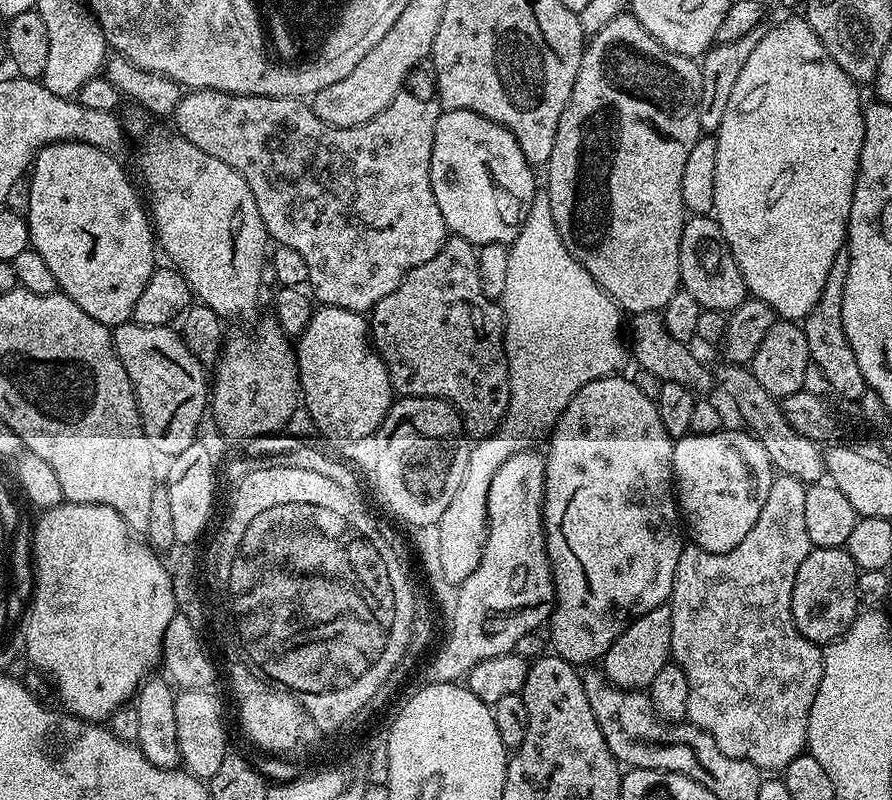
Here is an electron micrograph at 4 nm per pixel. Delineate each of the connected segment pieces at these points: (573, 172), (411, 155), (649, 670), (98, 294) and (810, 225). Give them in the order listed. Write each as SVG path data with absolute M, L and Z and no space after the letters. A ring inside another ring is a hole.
M625 14L623 16L616 16L614 22L609 22L606 26L602 26L602 30L595 32L591 39L587 41L584 49L584 57L582 58L582 66L578 66L578 78L574 78L574 90L570 90L570 102L566 102L566 110L562 110L558 134L554 138L554 150L550 150L550 158L546 165L546 171L548 171L546 187L550 194L550 214L554 214L554 222L558 226L558 234L562 234L562 242L566 246L566 250L570 250L570 254L585 268L590 274L590 278L594 278L594 282L598 282L600 289L602 289L611 300L616 301L617 305L619 305L625 313L660 312L666 306L666 302L670 302L670 298L674 298L674 294L681 291L680 243L682 242L682 230L684 229L684 222L686 219L686 209L682 202L682 170L686 167L686 157L690 155L690 150L694 150L694 142L698 142L702 135L700 131L700 119L698 118L701 94L702 74L700 73L699 63L691 56L674 54L670 50L666 50L666 46L659 44L659 42L645 30L642 26L642 22L638 22L636 16Z
M425 62L417 64L416 69L408 75L406 87L397 94L389 108L382 110L382 114L378 114L369 124L362 126L349 128L330 126L322 122L322 118L318 118L318 114L303 99L294 96L243 96L209 88L185 91L176 107L174 121L176 120L175 131L185 140L194 142L194 146L206 150L206 154L214 154L214 158L226 162L226 166L238 170L238 174L246 178L250 186L250 194L254 194L254 202L258 202L258 210L262 214L262 222L266 226L269 237L279 247L298 250L298 254L306 258L308 284L315 299L321 305L330 308L345 308L351 312L364 314L378 302L382 302L386 294L393 292L404 281L411 268L422 266L422 262L430 262L430 258L434 258L434 254L442 250L444 241L450 235L446 222L442 218L442 210L438 210L438 198L434 198L434 186L430 186L434 126L438 122L441 111L440 95L436 93L436 72L432 69L431 63Z
M663 604L629 624L628 629L615 640L602 658L602 671L617 688L644 690L654 682L658 670L669 664L671 655L672 610L668 604Z
M75 142L45 144L36 153L30 165L30 202L26 213L28 238L31 247L35 248L38 254L42 254L42 258L46 261L46 266L50 266L50 270L54 273L54 278L56 279L57 289L74 302L78 302L78 306L82 306L82 310L86 310L86 314L90 314L90 318L94 318L98 322L109 326L127 324L131 321L134 302L138 302L138 298L142 295L142 290L146 290L146 282L150 282L153 272L158 267L158 261L156 261L158 241L154 235L154 225L149 213L142 203L141 193L138 191L138 188L138 193L136 193L136 188L128 181L128 176L124 173L123 166L112 155L111 151L96 148L93 144L78 144Z
M792 16L781 24L776 24L765 31L762 42L754 46L750 58L746 58L746 66L742 66L742 74L734 82L734 90L730 90L730 102L726 102L726 114L722 114L720 129L714 134L718 142L718 163L714 165L714 219L720 225L722 234L738 262L738 270L744 279L744 287L755 299L766 302L775 310L777 317L793 322L803 321L810 314L812 307L822 294L822 286L826 286L826 278L834 266L834 258L845 251L848 238L848 219L850 206L854 198L856 175L860 169L860 155L864 141L864 110L860 104L860 92L857 81L851 80L830 58L826 46L814 34L807 19Z

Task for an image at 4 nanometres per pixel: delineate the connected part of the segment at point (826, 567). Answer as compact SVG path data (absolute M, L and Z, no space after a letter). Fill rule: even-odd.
M847 547L813 548L806 554L802 566L798 566L792 595L792 613L798 630L805 638L827 646L848 631L848 627L856 621L861 607L859 577L860 572L854 558L850 558Z

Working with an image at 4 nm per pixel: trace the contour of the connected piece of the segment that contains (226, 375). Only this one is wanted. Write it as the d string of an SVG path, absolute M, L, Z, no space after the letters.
M275 319L264 320L256 328L256 336L227 337L215 365L216 380L210 384L210 414L219 430L228 438L242 440L264 436L284 427L302 404L300 370L296 364L294 344L284 335L283 328Z

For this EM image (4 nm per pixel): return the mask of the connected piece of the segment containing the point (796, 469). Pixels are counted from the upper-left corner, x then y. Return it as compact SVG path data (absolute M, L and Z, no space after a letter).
M721 363L720 369L715 369L714 380L720 388L740 407L740 416L749 424L751 435L759 440L760 445L772 460L773 469L777 473L793 476L804 485L814 484L825 479L824 453L821 445L815 440L806 438L786 422L786 414L778 403L777 397L768 393L754 378L751 367L742 364Z

